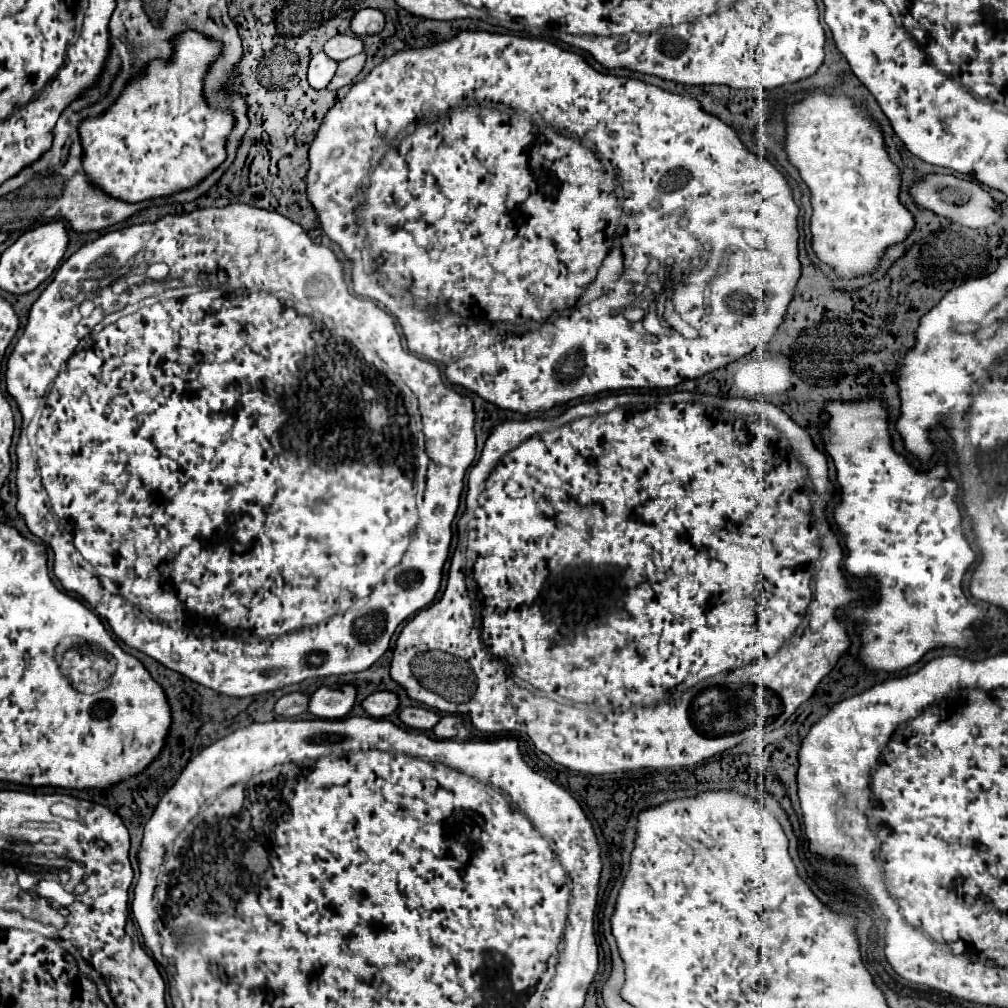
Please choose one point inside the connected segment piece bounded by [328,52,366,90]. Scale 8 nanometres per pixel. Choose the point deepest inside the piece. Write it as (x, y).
(348, 69)

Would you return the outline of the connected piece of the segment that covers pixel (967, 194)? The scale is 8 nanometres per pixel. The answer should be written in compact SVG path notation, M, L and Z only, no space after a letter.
M932 174L932 176L926 176L920 184L912 186L910 194L914 196L914 200L920 206L924 206L924 208L928 208L944 218L950 218L956 224L968 226L968 228L988 228L1000 218L998 202L992 198L992 194L986 188L982 188L980 184L976 184L972 180Z

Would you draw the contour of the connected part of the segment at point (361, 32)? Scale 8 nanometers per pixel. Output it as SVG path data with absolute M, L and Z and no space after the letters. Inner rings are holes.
M364 8L364 10L358 10L358 14L354 14L352 30L358 36L368 36L368 34L378 34L384 28L384 24L386 20L380 10Z

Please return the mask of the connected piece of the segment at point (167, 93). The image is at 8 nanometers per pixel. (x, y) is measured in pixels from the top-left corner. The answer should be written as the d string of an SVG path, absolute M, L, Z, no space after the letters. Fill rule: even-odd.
M194 32L182 34L182 38L176 38L174 58L170 62L152 62L148 74L134 78L134 82L124 88L126 94L120 94L118 102L102 118L82 122L84 168L98 188L126 202L142 202L192 188L226 160L226 134L232 130L234 118L224 110L210 108L202 96L202 78L218 54L218 42L210 42Z

